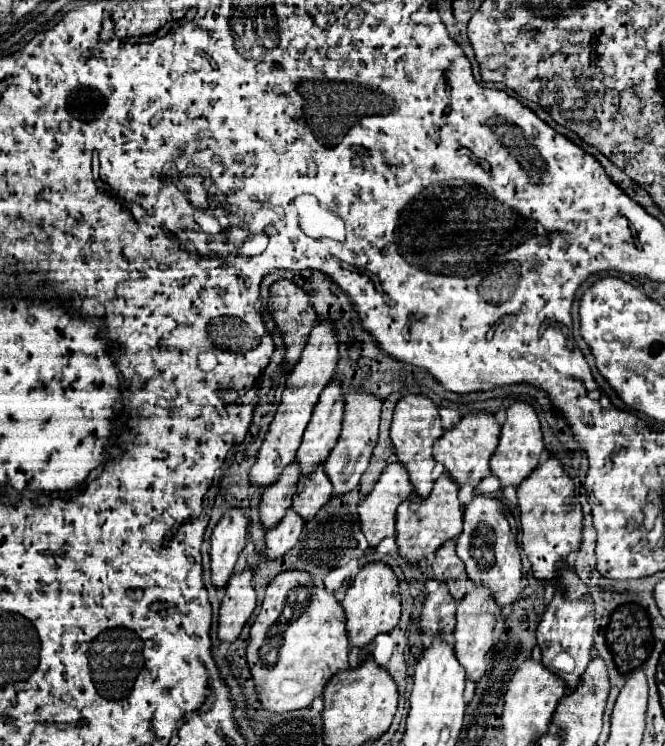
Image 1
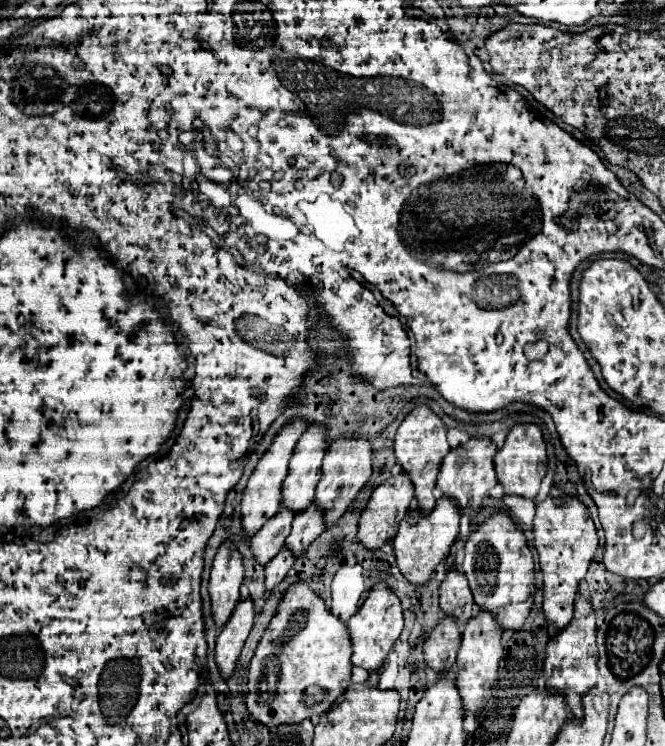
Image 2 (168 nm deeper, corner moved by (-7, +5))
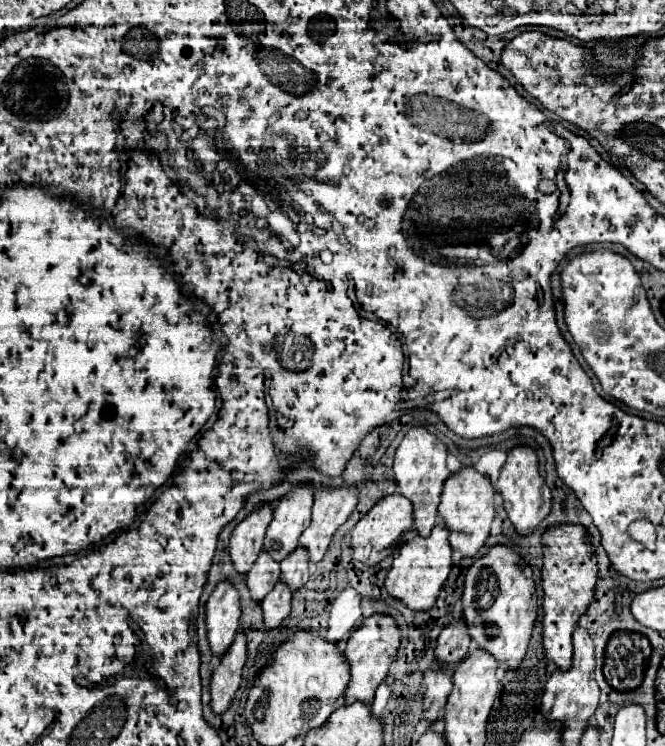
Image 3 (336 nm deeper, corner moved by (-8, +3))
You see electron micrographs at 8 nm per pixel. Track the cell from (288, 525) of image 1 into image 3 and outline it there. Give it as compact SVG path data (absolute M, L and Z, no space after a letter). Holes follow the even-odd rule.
M281 579L275 583L273 591L269 591L269 595L265 595L265 599L261 601L263 613L265 613L265 627L273 629L279 627L281 621L289 615L291 611L291 591L289 587L285 587L285 583L281 583Z

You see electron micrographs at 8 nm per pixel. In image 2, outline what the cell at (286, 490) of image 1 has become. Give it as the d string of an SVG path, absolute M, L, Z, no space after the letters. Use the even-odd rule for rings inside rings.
M282 507L280 513L276 517L272 517L272 521L268 521L268 525L264 525L264 529L260 529L260 533L256 533L256 537L252 537L250 551L262 567L266 567L266 563L272 561L280 553L284 539L290 533L292 519L294 519L294 515Z

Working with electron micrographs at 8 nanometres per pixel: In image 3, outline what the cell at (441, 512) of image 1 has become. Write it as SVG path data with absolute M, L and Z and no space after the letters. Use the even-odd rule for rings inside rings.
M439 523L433 527L429 537L415 535L415 531L405 533L405 541L393 553L393 565L385 579L385 587L389 595L401 599L409 609L427 611L433 607L449 571L451 571L449 531L445 531L445 523Z

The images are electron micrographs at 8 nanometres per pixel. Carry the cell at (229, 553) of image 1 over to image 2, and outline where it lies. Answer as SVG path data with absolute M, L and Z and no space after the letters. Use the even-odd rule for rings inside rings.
M224 543L216 553L208 583L212 617L218 629L228 623L236 603L240 601L242 579L244 579L242 557L230 543Z

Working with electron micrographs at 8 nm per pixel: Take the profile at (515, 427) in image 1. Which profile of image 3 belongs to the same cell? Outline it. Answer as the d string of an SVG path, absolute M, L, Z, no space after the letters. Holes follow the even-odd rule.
M517 445L509 451L507 461L501 469L501 475L493 485L501 493L503 507L507 511L509 519L513 521L517 533L521 533L521 535L529 535L551 509L551 491L539 473L537 453L527 445Z

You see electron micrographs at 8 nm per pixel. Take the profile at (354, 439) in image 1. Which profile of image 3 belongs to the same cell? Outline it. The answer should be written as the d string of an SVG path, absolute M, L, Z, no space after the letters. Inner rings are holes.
M319 487L315 491L311 525L301 533L299 543L309 549L309 561L321 561L331 537L347 521L359 499L359 487Z

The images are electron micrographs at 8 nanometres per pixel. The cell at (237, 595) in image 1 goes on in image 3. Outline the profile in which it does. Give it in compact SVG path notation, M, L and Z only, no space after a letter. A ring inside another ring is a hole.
M239 631L233 647L221 657L217 669L211 675L211 707L215 713L227 711L231 705L235 691L241 683L241 671L247 659L247 639L245 633Z

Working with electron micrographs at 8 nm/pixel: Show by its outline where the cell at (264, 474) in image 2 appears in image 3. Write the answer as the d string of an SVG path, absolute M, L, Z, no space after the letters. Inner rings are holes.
M261 503L249 517L245 517L231 533L231 561L237 571L247 573L263 549L265 531L273 519L273 505Z

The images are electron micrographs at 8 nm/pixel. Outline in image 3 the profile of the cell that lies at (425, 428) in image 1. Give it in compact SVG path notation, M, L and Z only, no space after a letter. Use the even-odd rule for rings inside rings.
M423 425L411 427L395 451L395 461L393 461L395 481L399 485L399 493L405 495L413 503L415 531L423 537L427 537L433 525L437 523L439 495L441 495L445 479L451 475L451 471L445 465L445 459L447 459L447 447L433 433L429 433Z

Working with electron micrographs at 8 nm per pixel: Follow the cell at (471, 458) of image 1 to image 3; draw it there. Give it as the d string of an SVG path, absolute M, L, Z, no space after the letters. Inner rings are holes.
M461 467L459 471L451 473L451 477L445 481L439 503L439 515L443 517L445 525L451 531L449 535L451 547L459 549L463 557L475 557L477 551L485 545L485 539L489 537L491 521L495 517L493 497L495 497L495 489L491 485L489 475L479 473L475 467Z

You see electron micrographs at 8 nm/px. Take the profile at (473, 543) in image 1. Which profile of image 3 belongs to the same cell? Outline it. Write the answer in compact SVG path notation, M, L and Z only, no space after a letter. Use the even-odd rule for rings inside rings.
M493 545L467 569L465 591L461 599L463 617L469 623L469 635L497 661L517 669L527 653L531 631L537 619L535 579L527 561L523 561L523 557L507 545Z

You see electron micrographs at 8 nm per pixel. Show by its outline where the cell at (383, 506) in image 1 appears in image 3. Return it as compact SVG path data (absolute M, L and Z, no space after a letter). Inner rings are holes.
M399 493L387 495L379 499L373 509L361 517L361 521L351 531L351 547L353 547L353 559L365 563L365 565L377 565L381 559L389 557L397 543L401 541L401 535L413 527L413 505Z

